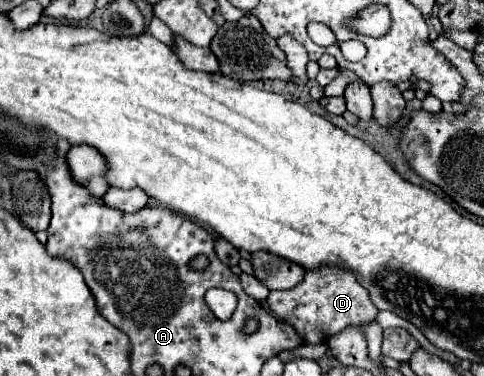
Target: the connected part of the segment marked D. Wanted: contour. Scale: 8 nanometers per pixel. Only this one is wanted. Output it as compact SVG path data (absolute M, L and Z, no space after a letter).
M320 269L306 273L302 283L290 291L270 291L268 305L272 313L302 333L302 345L324 343L328 335L342 331L348 325L364 325L376 319L378 309L372 305L366 289L352 273L340 269Z

